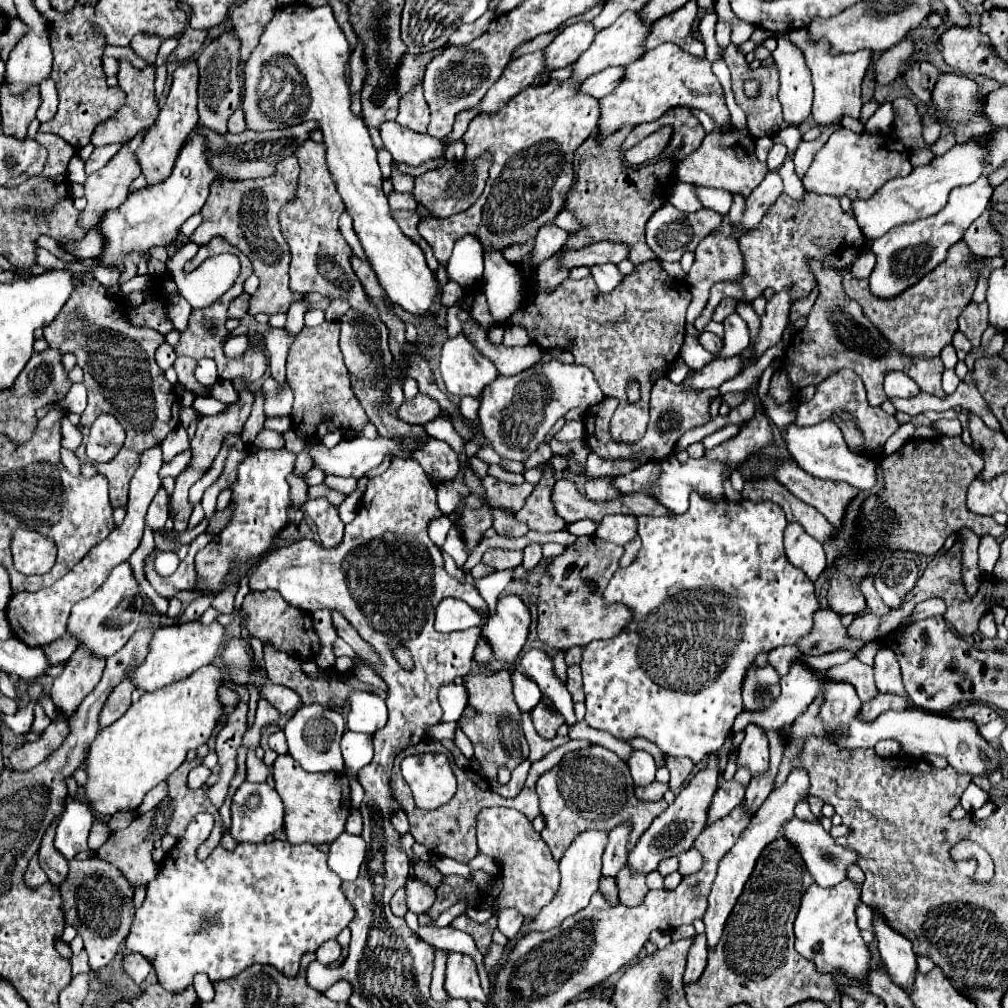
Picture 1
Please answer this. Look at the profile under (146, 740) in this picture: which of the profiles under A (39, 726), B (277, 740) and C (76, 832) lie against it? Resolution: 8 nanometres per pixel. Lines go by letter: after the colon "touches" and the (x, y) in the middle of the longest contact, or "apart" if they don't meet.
A: apart
B: apart
C: touches (88, 806)

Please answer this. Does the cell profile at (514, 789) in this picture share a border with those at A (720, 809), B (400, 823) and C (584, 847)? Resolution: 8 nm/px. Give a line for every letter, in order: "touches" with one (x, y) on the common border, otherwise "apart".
A: apart
B: apart
C: apart

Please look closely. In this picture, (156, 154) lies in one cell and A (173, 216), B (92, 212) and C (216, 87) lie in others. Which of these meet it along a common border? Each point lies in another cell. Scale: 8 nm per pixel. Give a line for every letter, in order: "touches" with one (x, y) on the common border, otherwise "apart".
A: touches (171, 170)
B: touches (137, 162)
C: touches (197, 90)

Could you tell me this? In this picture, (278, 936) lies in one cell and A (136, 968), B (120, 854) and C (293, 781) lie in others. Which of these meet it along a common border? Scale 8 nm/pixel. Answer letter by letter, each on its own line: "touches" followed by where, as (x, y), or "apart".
A: touches (141, 955)
B: touches (207, 838)
C: touches (302, 843)

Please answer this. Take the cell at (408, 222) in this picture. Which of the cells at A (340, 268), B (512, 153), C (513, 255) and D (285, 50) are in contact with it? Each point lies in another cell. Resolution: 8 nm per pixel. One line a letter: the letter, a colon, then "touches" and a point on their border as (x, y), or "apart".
A: apart
B: touches (427, 242)
C: apart
D: touches (412, 240)

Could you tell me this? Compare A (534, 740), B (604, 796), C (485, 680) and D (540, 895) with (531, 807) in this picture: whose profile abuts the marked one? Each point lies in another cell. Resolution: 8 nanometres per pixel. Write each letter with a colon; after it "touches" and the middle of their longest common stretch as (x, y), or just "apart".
A: touches (550, 751)
B: touches (549, 770)
C: touches (483, 776)
D: touches (496, 806)

